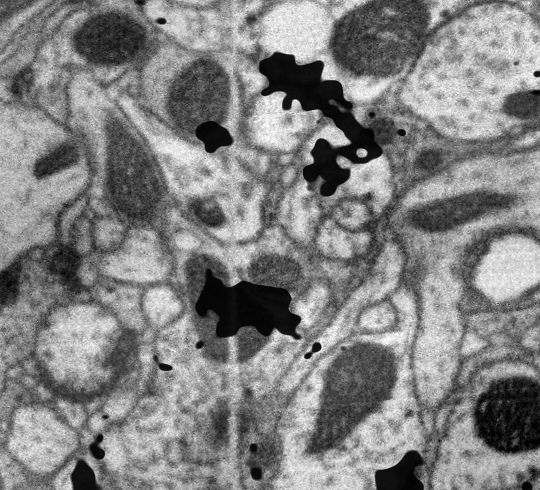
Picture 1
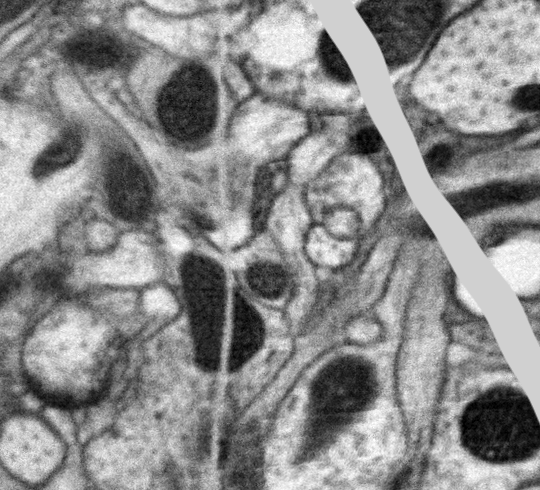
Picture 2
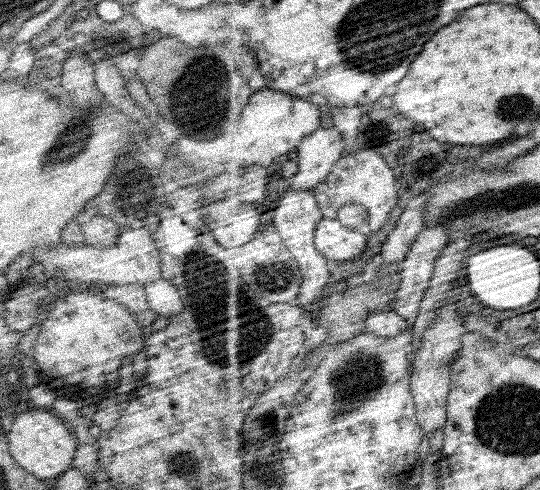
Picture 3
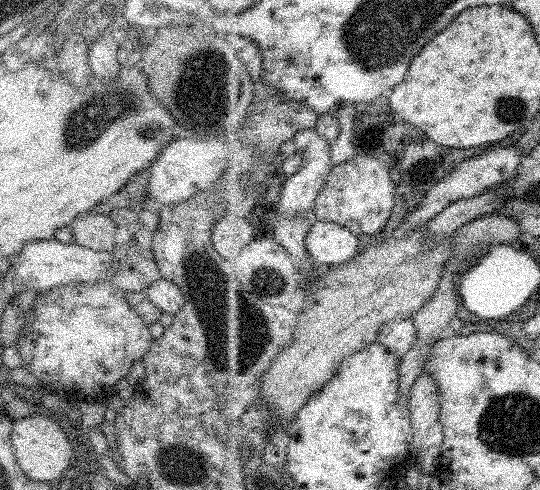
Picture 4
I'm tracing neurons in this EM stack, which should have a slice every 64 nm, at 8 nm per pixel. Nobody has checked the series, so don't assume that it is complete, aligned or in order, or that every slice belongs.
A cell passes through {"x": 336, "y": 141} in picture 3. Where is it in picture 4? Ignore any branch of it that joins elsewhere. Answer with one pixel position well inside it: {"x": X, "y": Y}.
{"x": 299, "y": 197}

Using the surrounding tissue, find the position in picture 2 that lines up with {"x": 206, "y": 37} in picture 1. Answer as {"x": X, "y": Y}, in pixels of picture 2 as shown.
{"x": 193, "y": 45}

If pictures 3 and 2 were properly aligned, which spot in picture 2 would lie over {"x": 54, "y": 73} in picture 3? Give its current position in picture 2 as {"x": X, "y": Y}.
{"x": 41, "y": 81}

